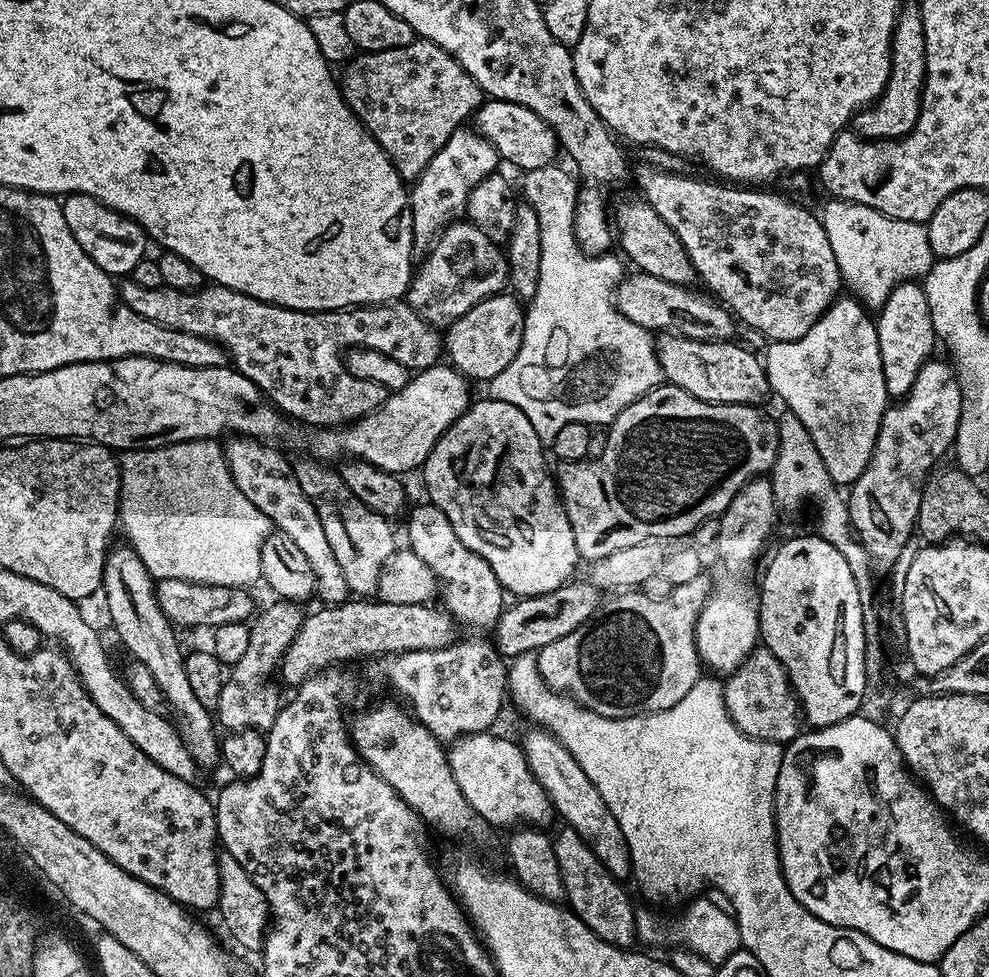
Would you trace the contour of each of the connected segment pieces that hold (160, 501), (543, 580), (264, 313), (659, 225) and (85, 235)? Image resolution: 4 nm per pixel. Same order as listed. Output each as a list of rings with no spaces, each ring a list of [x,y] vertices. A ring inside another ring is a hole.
[[[215,439],[210,440],[187,440],[177,444],[163,444],[160,448],[134,448],[125,451],[119,457],[120,461],[120,510],[118,513],[118,524],[128,538],[127,543],[142,558],[142,564],[152,575],[155,581],[166,578],[182,578],[186,582],[198,582],[210,586],[230,586],[231,588],[248,588],[255,580],[261,579],[260,567],[262,566],[262,546],[266,542],[269,532],[273,531],[272,521],[238,490],[234,478],[228,469],[228,463],[224,457],[223,447]]]
[[[485,398],[485,400],[478,401],[477,404],[475,401],[441,434],[434,450],[422,465],[427,499],[439,506],[442,514],[446,514],[446,518],[450,518],[450,526],[454,526],[454,534],[458,534],[458,538],[462,538],[462,543],[470,546],[470,550],[474,550],[474,554],[478,554],[478,558],[485,560],[490,566],[490,570],[494,570],[494,578],[498,578],[505,593],[512,595],[513,592],[513,597],[516,598],[537,596],[538,594],[546,594],[550,590],[558,590],[573,579],[574,573],[572,571],[575,570],[576,564],[578,565],[576,547],[574,546],[574,530],[570,526],[570,518],[558,491],[557,481],[554,479],[553,473],[552,476],[548,473],[544,452],[546,456],[545,445],[540,443],[538,434],[534,434],[534,426],[530,426],[530,418],[526,418],[526,414],[522,414],[522,410],[518,410],[518,406],[514,406],[510,402]]]
[[[128,278],[119,285],[118,295],[123,304],[130,306],[130,310],[134,310],[134,314],[138,314],[143,320],[166,326],[170,330],[198,334],[198,338],[213,340],[222,345],[228,354],[231,367],[250,378],[250,382],[254,382],[254,386],[258,386],[265,397],[275,404],[285,417],[293,421],[301,420],[304,424],[312,424],[311,427],[314,428],[343,426],[369,416],[384,402],[386,389],[382,385],[350,374],[350,370],[343,364],[343,359],[336,355],[334,342],[331,336],[324,332],[324,327],[315,313],[302,313],[293,308],[267,304],[238,290],[223,288],[220,284],[187,292],[166,287],[138,286],[138,282]]]
[[[633,194],[629,200],[624,200],[614,208],[614,236],[618,241],[619,251],[626,257],[627,263],[633,269],[650,274],[654,278],[662,278],[662,282],[674,282],[685,286],[692,286],[697,283],[696,270],[684,247],[666,222],[655,212],[652,205],[639,195]]]
[[[73,194],[63,197],[62,203],[66,226],[70,226],[70,234],[74,234],[78,246],[82,246],[82,250],[86,250],[91,260],[108,276],[127,277],[134,270],[134,266],[138,266],[138,262],[145,259],[147,252],[144,251],[150,247],[150,241],[139,222],[123,216],[110,206],[89,196]]]

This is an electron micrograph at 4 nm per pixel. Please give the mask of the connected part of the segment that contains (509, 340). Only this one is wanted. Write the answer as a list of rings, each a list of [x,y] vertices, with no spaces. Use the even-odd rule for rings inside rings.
[[[507,291],[478,302],[478,306],[470,306],[462,318],[449,324],[442,336],[442,348],[446,360],[456,371],[461,372],[469,381],[493,380],[518,354],[522,346],[524,333],[525,305]]]

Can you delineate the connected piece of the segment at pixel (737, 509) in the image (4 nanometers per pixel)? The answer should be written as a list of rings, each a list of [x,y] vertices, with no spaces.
[[[757,478],[742,486],[742,490],[719,517],[720,533],[714,552],[720,559],[720,572],[724,577],[713,585],[696,623],[696,649],[705,669],[713,668],[721,674],[733,672],[757,647],[760,640],[760,597],[757,585],[750,584],[746,576],[771,534],[776,516],[778,509],[774,502],[772,481]]]

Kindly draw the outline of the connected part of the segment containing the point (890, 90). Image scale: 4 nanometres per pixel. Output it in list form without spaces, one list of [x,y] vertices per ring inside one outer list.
[[[905,3],[900,10],[900,17],[896,19],[894,34],[892,35],[892,61],[890,62],[890,78],[886,82],[884,92],[873,100],[867,108],[861,108],[852,118],[851,131],[857,132],[867,140],[900,139],[914,130],[918,122],[918,114],[922,106],[924,93],[924,79],[926,78],[926,34],[922,30],[922,14],[919,3]]]

